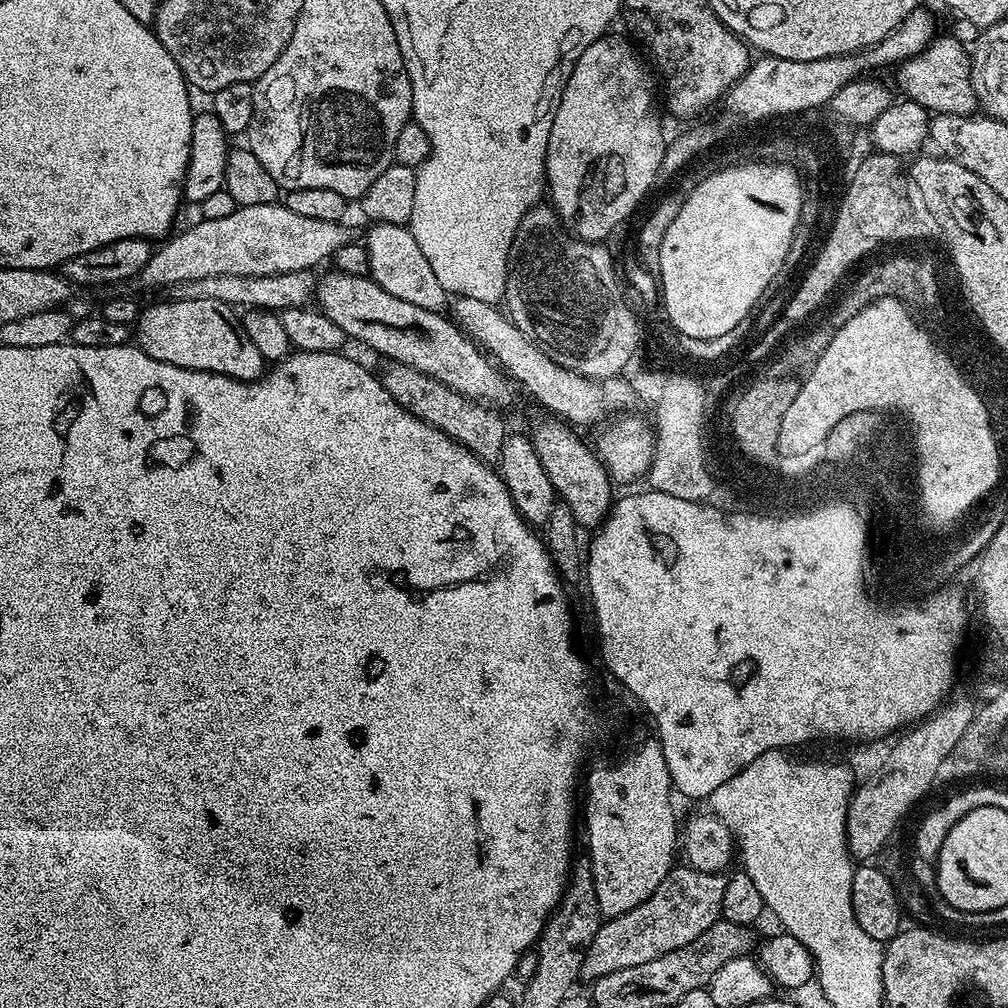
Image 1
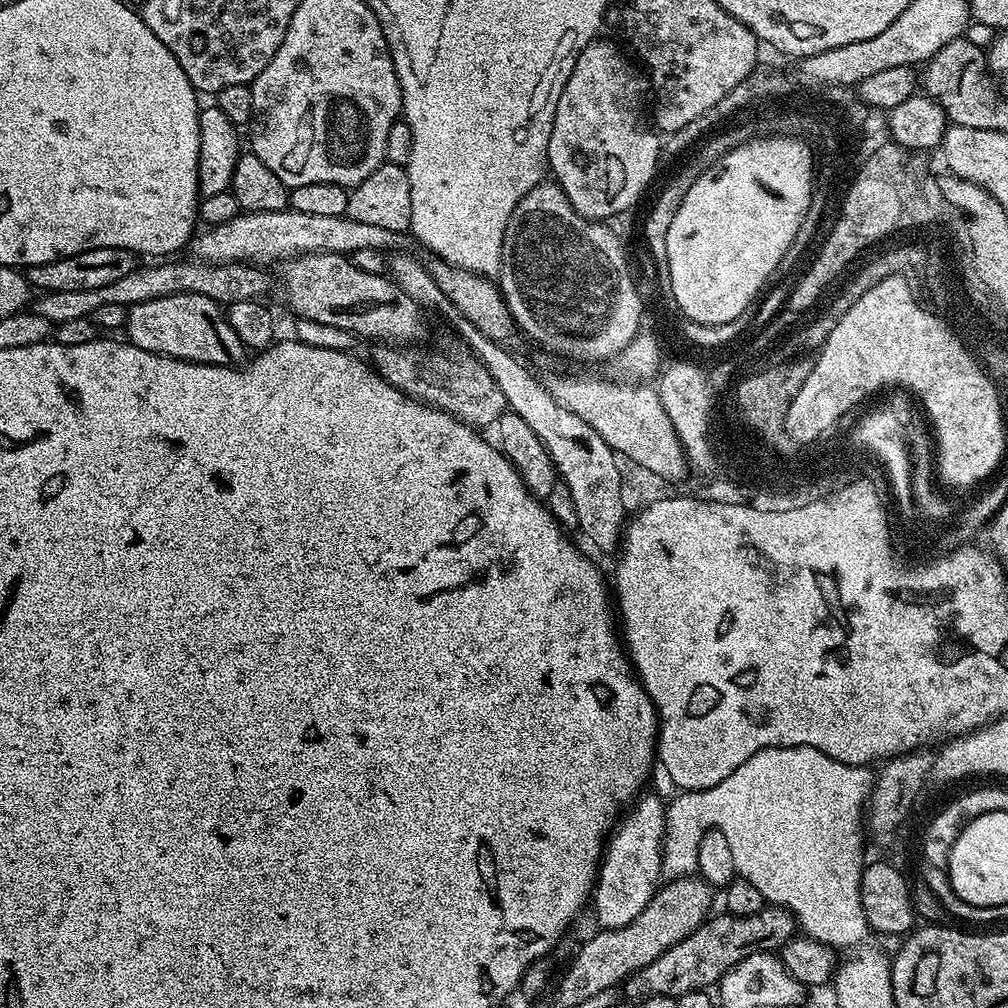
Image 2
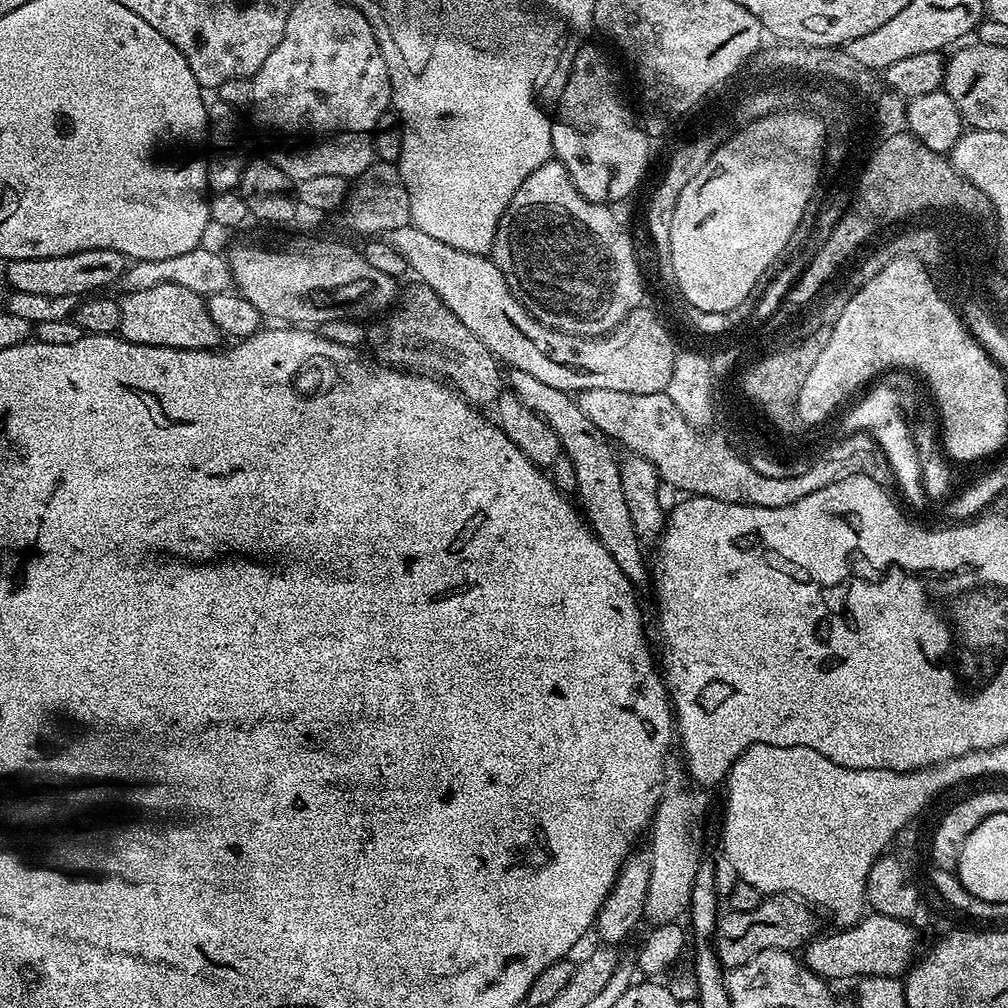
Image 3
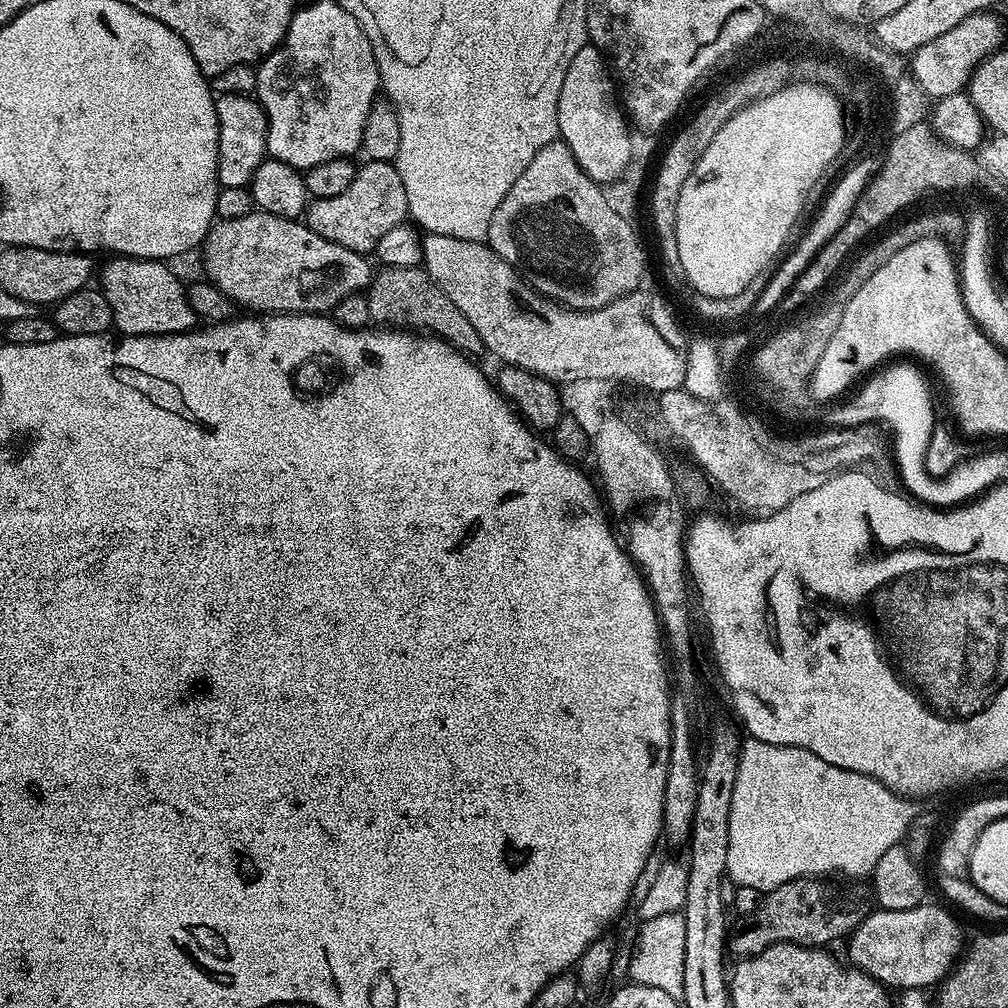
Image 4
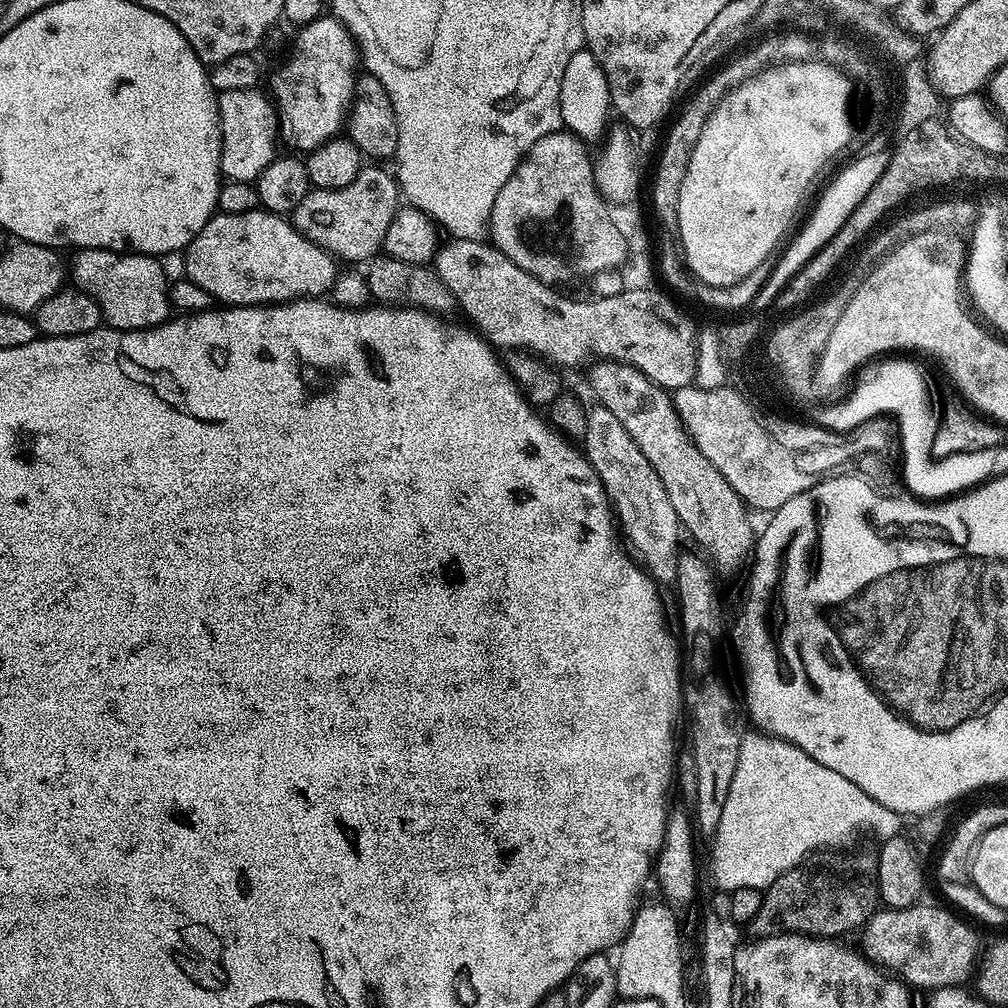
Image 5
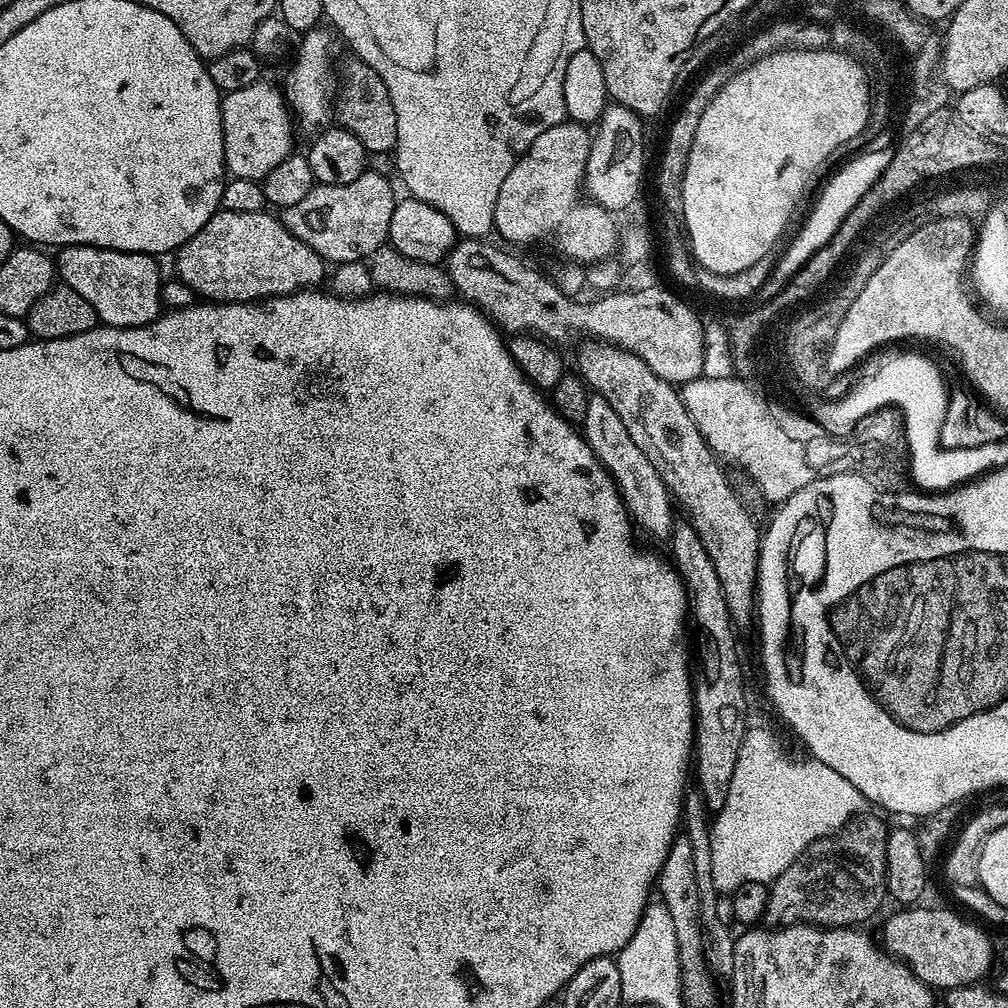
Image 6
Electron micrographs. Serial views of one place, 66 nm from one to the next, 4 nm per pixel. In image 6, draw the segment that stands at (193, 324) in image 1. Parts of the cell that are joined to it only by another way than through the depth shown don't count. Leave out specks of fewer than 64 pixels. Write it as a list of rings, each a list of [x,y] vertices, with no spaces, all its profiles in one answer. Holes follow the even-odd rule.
[[[69,244],[59,249],[60,257],[54,263],[63,287],[78,290],[90,306],[94,306],[97,321],[109,328],[137,328],[143,324],[154,322],[161,315],[160,287],[162,276],[156,265],[157,257],[147,252],[119,252],[109,248],[95,248],[85,244]]]

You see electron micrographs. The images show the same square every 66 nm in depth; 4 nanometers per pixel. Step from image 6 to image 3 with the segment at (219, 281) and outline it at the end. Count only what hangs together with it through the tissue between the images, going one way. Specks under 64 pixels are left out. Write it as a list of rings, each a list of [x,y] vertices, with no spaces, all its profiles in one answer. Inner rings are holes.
[[[296,236],[281,248],[236,244],[227,250],[226,257],[235,291],[256,306],[264,318],[285,320],[288,326],[319,326],[331,320],[359,321],[364,318],[360,316],[387,313],[398,300],[397,277],[370,266],[359,247],[351,248],[336,240]]]

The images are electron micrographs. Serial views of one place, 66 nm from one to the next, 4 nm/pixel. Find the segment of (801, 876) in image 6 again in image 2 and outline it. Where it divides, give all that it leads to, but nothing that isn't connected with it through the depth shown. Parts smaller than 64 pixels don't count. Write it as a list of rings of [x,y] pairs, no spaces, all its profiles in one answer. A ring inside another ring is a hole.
[[[765,906],[758,914],[749,916],[709,915],[708,919],[682,942],[670,946],[650,966],[633,972],[623,981],[622,989],[633,1002],[649,996],[670,996],[678,998],[687,992],[708,990],[734,967],[742,958],[755,952],[772,952],[784,947],[786,941],[797,935],[798,925],[795,916],[787,908]]]

